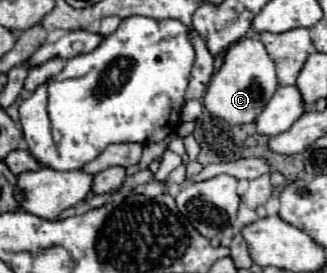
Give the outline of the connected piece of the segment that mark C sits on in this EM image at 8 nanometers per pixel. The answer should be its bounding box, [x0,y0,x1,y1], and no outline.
[204,37,278,125]

